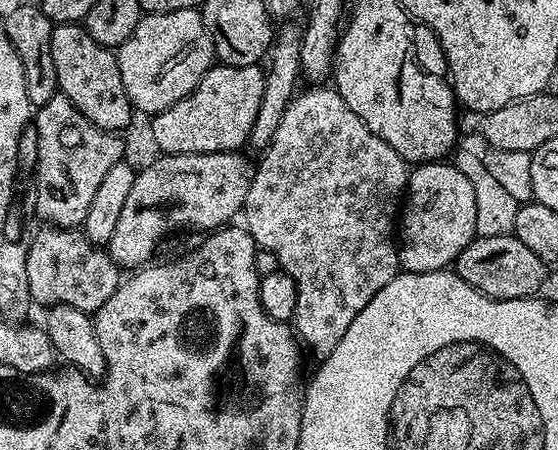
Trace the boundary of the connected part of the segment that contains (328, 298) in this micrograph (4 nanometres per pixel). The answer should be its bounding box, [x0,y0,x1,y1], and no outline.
[241,88,409,360]

